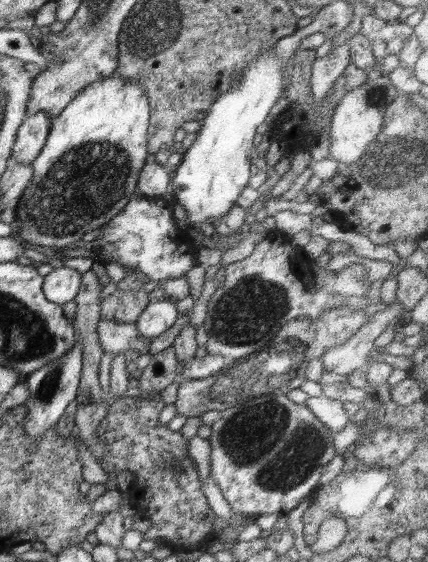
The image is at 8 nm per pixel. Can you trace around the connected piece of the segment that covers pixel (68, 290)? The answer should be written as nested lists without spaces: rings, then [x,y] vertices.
[[[56,263],[53,271],[43,279],[45,298],[60,305],[73,300],[81,288],[81,276],[77,270]]]

